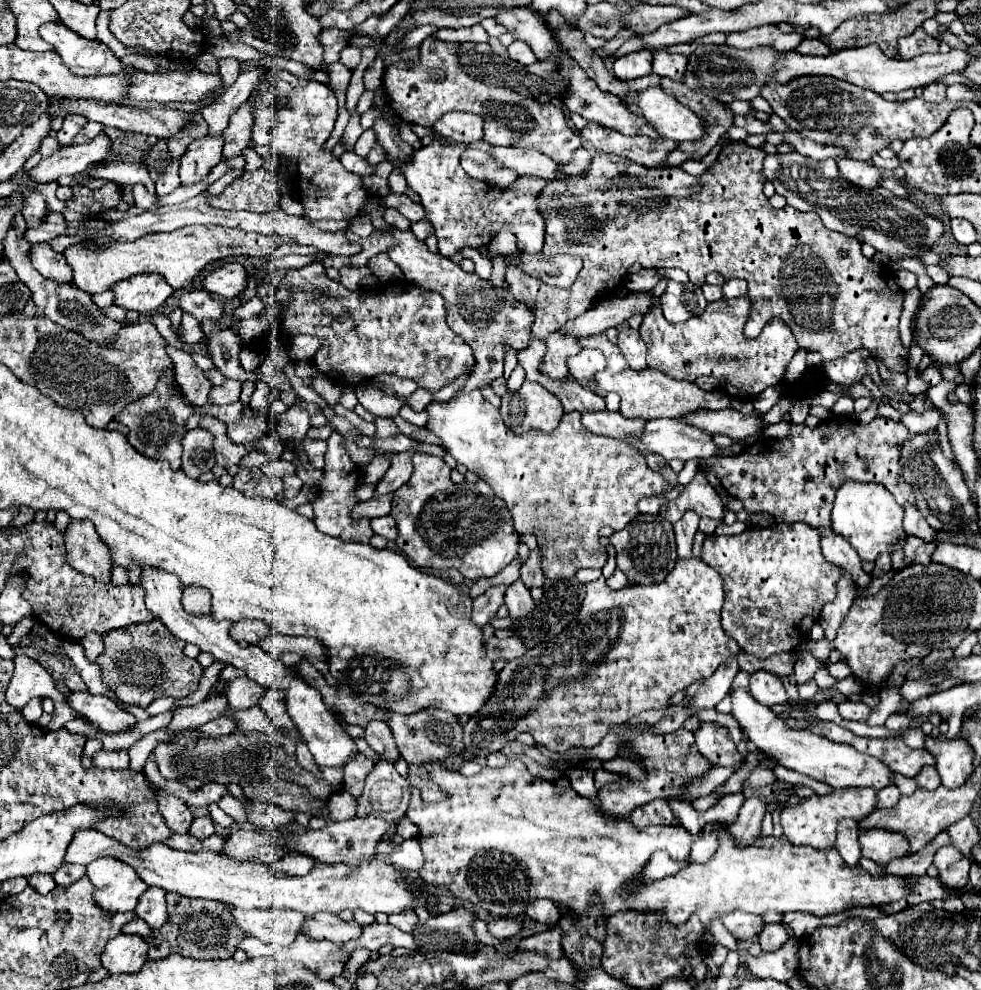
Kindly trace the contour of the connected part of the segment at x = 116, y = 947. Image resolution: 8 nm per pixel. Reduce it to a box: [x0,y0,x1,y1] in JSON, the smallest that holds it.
[103,933,147,973]

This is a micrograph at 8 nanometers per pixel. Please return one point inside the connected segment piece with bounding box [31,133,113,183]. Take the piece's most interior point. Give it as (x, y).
(70, 160)

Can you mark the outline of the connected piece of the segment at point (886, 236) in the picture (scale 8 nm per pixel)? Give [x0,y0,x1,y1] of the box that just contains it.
[763,155,943,261]

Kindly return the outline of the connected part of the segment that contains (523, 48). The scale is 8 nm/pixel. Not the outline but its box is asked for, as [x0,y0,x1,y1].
[507,41,537,65]

